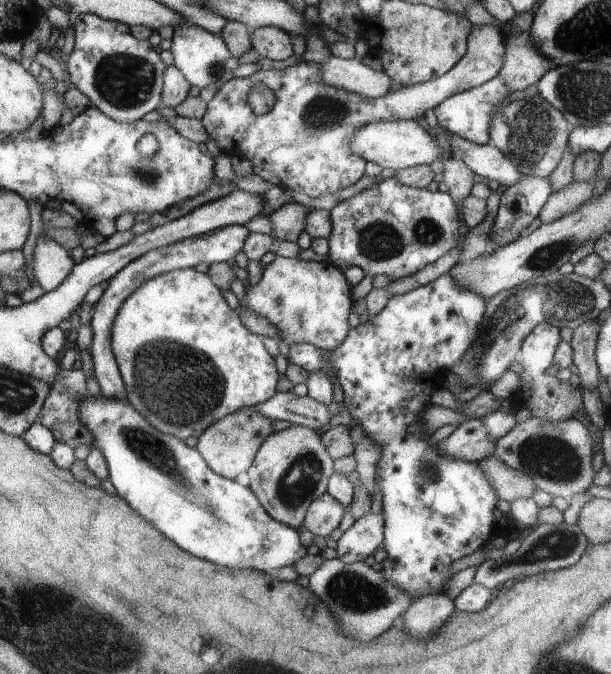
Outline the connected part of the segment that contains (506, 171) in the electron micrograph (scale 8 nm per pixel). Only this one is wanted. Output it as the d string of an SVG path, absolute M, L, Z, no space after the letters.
M451 132L450 150L455 159L462 160L476 175L500 186L513 186L524 176L498 148L491 145L478 145Z

